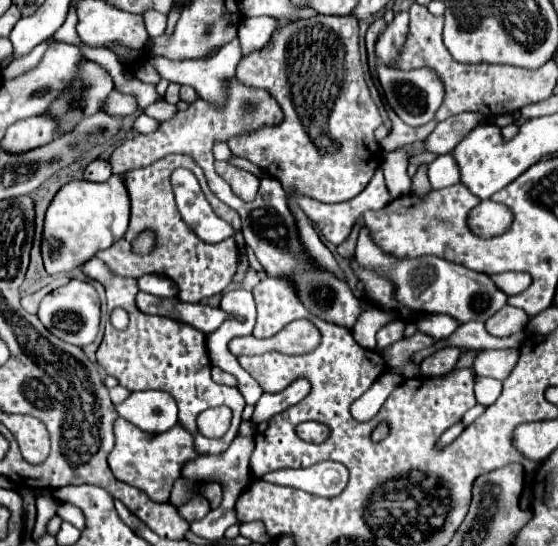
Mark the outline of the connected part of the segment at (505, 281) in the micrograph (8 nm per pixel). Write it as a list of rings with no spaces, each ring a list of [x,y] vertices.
[[[499,273],[499,275],[491,275],[491,279],[507,295],[521,293],[531,283],[531,277],[527,273]]]

